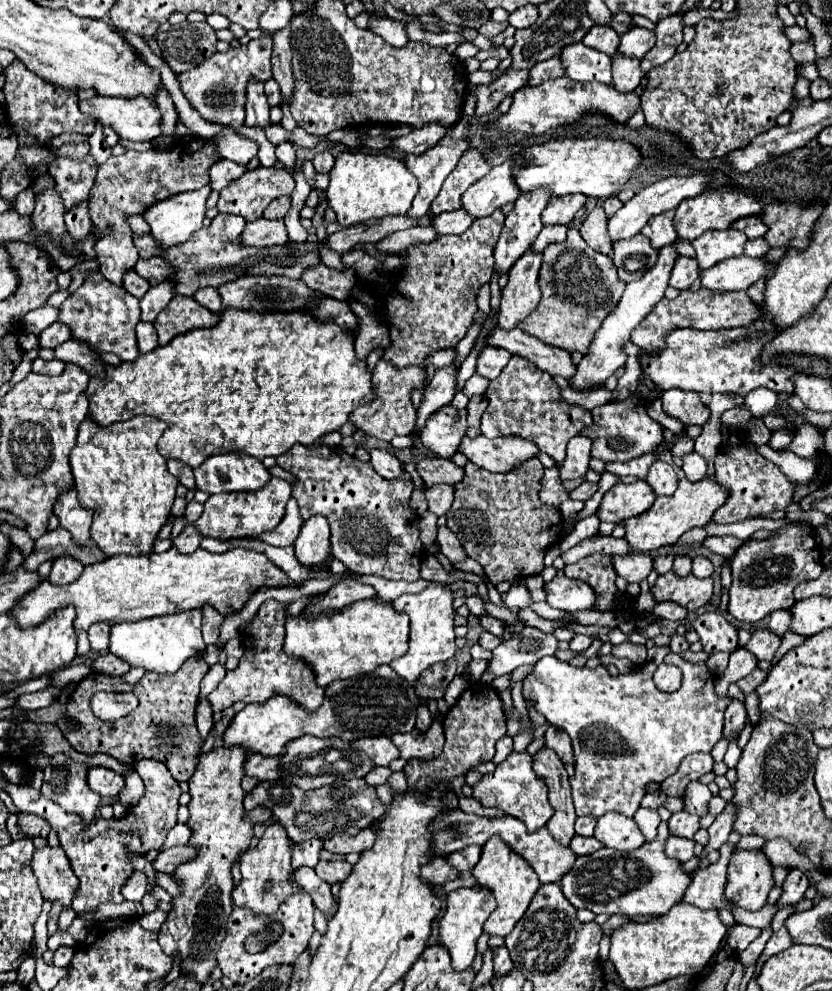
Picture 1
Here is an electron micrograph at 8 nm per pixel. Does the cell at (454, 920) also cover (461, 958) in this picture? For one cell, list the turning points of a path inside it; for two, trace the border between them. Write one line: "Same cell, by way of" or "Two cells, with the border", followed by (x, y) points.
Same cell, by way of (461, 927)

